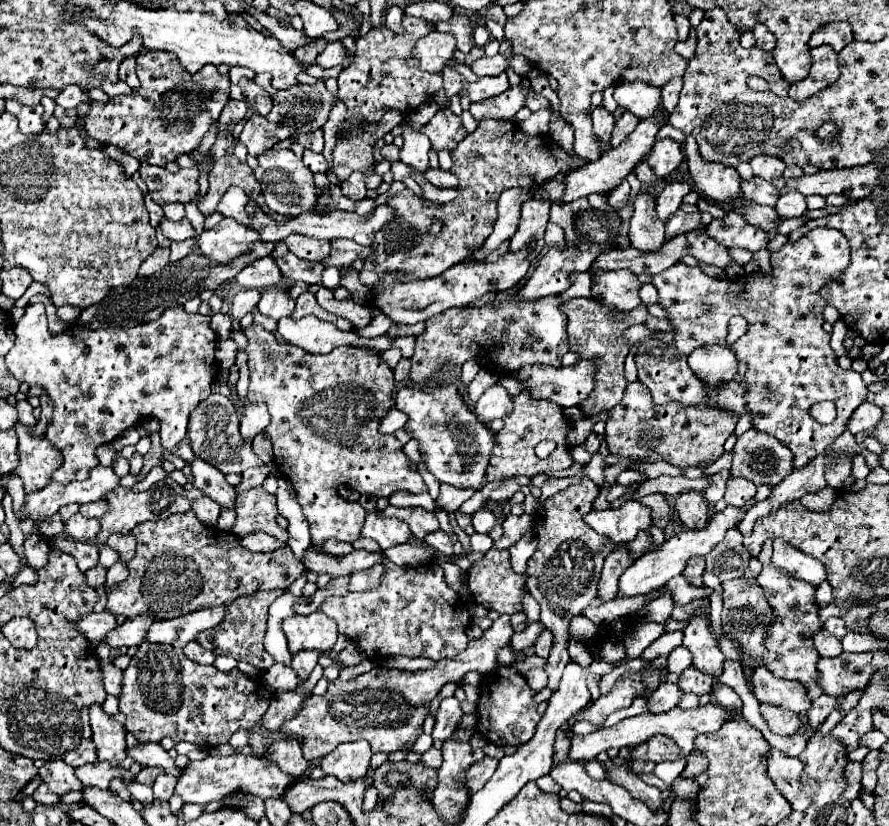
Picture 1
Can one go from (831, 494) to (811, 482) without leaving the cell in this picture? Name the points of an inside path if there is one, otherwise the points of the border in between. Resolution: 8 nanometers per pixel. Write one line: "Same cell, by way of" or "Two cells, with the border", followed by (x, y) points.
Two cells, with the border (800, 500), (804, 498), (805, 495), (817, 494), (819, 491), (825, 490), (825, 487), (829, 487)

